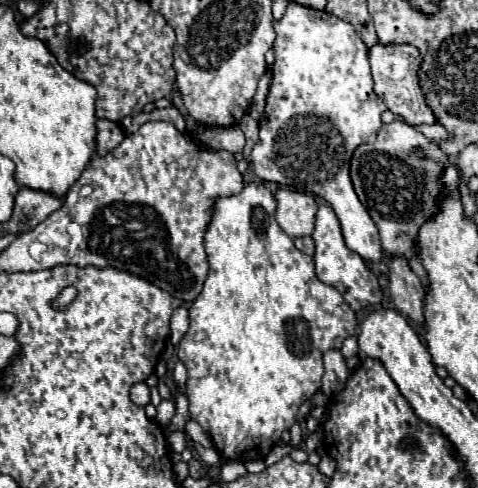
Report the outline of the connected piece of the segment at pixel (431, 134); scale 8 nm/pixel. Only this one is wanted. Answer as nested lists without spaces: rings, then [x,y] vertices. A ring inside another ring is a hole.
[[[433,124],[433,126],[423,126],[423,128],[419,128],[431,142],[435,142],[435,144],[443,144],[443,142],[447,142],[447,140],[451,140],[451,134],[441,126],[441,124]]]

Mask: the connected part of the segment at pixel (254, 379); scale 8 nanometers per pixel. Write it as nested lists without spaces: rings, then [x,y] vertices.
[[[249,182],[245,184],[245,188],[239,194],[233,196],[219,196],[213,204],[213,218],[207,226],[205,232],[205,250],[207,250],[207,258],[209,258],[209,278],[205,280],[203,292],[197,296],[197,300],[193,302],[193,306],[189,308],[189,330],[183,336],[183,340],[179,342],[179,360],[185,364],[187,368],[187,398],[189,398],[189,412],[191,418],[197,420],[203,430],[211,436],[215,448],[219,450],[219,454],[227,460],[235,460],[235,462],[247,462],[247,460],[263,460],[271,448],[279,442],[281,434],[285,430],[289,430],[295,424],[295,416],[297,410],[303,402],[307,402],[319,388],[321,388],[321,378],[323,378],[323,352],[329,348],[339,350],[343,340],[347,336],[357,334],[357,316],[351,310],[351,306],[345,302],[345,298],[331,286],[323,284],[317,274],[315,274],[315,264],[313,258],[299,252],[293,246],[293,240],[279,228],[279,224],[275,222],[275,210],[277,210],[277,202],[271,194],[269,188],[265,188],[261,182]]]

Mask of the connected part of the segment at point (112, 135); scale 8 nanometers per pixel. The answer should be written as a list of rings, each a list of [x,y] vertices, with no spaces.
[[[97,120],[97,154],[105,156],[107,152],[111,152],[115,146],[119,146],[123,142],[125,134],[119,128],[119,124],[111,122],[111,120]]]

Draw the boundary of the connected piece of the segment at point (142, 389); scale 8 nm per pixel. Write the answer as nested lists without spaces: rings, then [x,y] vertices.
[[[135,384],[131,388],[131,400],[139,406],[147,406],[151,402],[151,392],[149,392],[149,386],[147,384]]]

